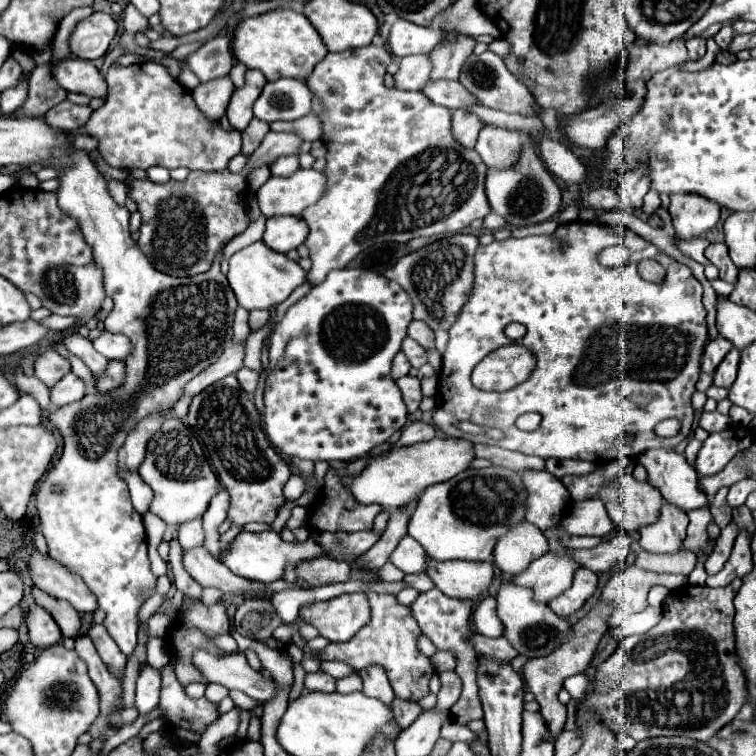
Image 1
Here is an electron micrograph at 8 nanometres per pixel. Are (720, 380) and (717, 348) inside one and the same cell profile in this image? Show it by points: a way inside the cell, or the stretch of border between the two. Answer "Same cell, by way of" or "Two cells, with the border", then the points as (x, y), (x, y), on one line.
Two cells, with the border (713, 374), (716, 370), (716, 367), (720, 365), (720, 363), (724, 360), (724, 357), (732, 350), (733, 346)

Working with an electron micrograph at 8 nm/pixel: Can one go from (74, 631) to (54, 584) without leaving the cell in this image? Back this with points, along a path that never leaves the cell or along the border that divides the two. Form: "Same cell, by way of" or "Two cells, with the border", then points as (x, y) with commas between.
Two cells, with the border (34, 584), (42, 589), (42, 591), (48, 593), (48, 595), (71, 603), (72, 607), (81, 614)

